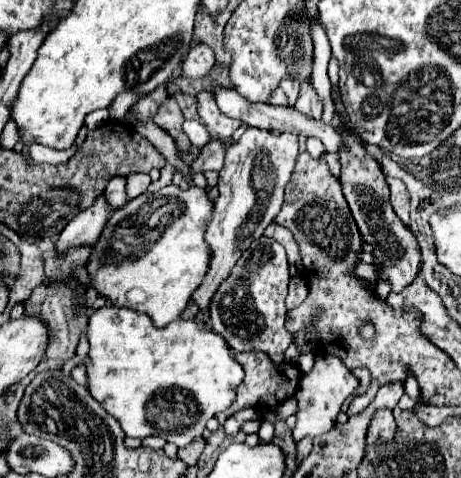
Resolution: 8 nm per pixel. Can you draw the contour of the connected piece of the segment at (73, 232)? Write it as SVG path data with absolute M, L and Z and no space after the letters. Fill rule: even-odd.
M100 195L92 207L82 211L82 215L76 215L60 233L60 239L56 241L58 249L68 249L74 245L92 245L102 235L102 229L106 227L106 219L112 215L112 205L104 195Z

